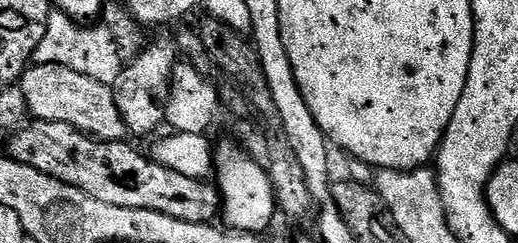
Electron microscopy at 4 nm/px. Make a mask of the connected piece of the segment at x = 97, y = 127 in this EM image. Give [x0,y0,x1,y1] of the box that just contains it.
[19,63,126,141]

